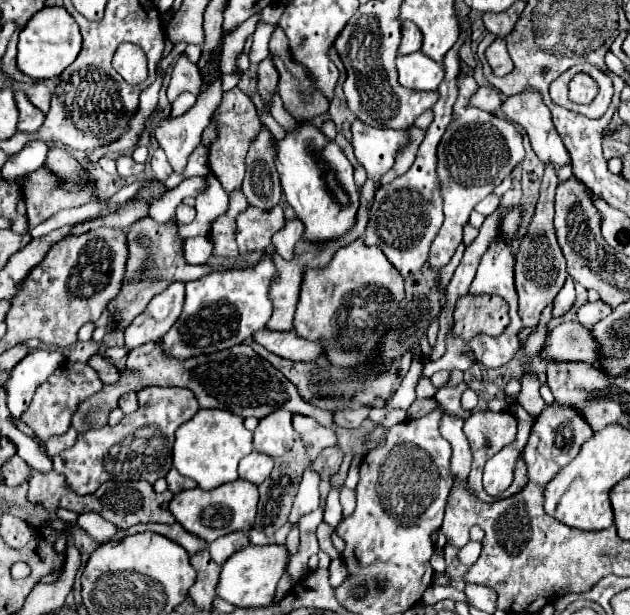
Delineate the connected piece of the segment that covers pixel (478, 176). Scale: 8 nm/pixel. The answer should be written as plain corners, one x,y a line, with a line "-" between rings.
462,64
458,86
460,94
454,104
452,122
438,146
438,178
442,186
446,218
438,236
432,242
432,250
428,256
428,266
432,268
444,266
452,258
462,242
462,228
468,222
472,208
482,198
486,198
514,170
514,166
524,160
522,134
516,130
516,126
506,118
498,118
470,104
470,96
474,94
478,84
474,80
474,70
468,64

